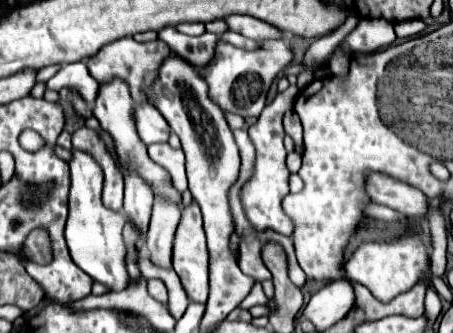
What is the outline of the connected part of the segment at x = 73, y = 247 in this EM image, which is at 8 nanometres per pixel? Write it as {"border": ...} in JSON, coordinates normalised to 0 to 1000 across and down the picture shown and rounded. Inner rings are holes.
{"border":[[[159,444],[155,498],[155,643],[146,667],[146,727],[155,745],[155,769],[172,805],[181,805],[199,835],[243,859],[247,871],[269,871],[278,859],[278,739],[269,715],[269,685],[278,673],[278,649],[256,631],[238,631],[225,619],[225,505],[221,492],[185,450]]]}

